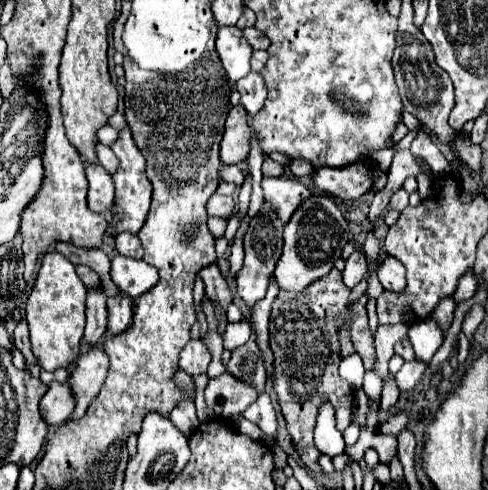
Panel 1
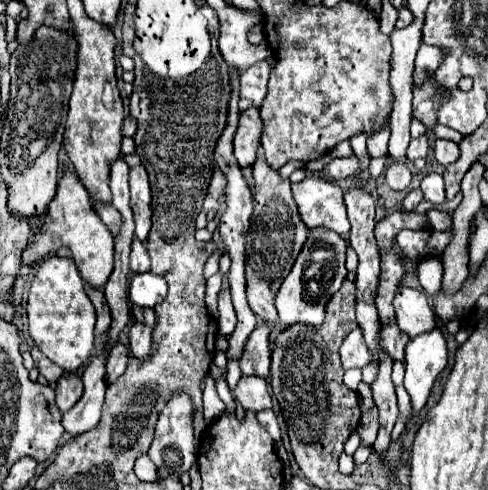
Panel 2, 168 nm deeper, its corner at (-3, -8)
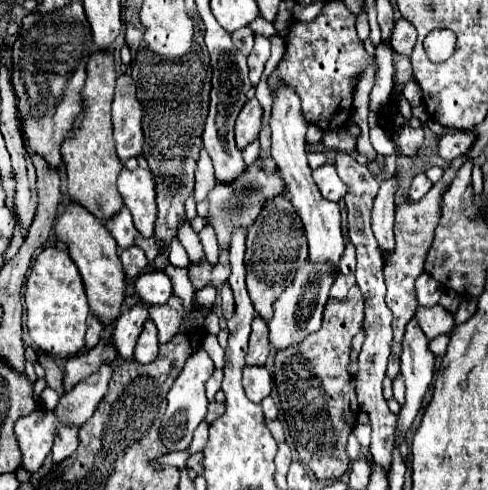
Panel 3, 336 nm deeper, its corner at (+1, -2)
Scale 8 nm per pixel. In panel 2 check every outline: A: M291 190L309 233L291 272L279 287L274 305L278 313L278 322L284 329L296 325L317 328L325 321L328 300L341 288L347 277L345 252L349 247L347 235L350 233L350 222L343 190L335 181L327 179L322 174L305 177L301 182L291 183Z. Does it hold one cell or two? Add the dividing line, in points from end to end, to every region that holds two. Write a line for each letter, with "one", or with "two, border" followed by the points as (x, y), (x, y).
A: two, border (309, 229), (316, 226), (325, 226), (346, 238)

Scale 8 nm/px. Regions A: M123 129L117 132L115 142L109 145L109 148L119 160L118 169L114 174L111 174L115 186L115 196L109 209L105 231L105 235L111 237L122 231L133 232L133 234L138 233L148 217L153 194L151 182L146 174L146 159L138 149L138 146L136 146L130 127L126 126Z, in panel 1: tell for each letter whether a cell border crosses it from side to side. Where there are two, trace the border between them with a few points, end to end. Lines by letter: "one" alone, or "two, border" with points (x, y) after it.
A: one

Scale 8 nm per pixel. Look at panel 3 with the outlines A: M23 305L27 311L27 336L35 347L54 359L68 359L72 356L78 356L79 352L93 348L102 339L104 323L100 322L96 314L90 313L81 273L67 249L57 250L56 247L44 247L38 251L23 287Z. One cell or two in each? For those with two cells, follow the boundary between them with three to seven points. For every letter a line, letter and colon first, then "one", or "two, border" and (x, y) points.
A: two, border (89, 312), (85, 318), (85, 349)

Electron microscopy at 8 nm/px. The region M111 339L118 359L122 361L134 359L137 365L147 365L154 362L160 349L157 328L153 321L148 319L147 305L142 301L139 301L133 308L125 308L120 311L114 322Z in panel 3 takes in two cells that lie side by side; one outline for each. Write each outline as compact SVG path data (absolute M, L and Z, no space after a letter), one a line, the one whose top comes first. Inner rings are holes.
M142 301L133 308L120 311L114 322L111 337L119 360L134 359L135 343L143 331L143 323L146 320L148 320L147 305Z
M148 319L143 323L143 331L135 343L134 360L137 365L151 364L157 358L159 349L157 328L153 321Z

